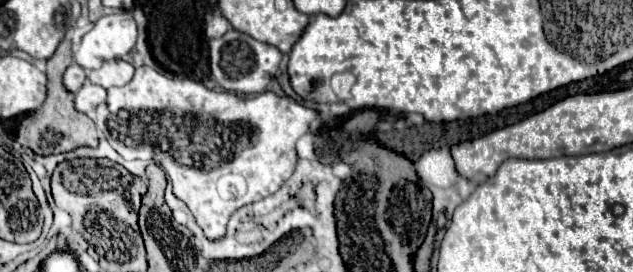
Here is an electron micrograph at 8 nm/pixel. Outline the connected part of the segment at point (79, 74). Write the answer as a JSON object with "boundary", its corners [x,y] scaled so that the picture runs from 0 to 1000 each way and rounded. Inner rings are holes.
{"boundary":[[[112,232],[112,239],[109,239],[109,254],[103,261],[100,305],[103,305],[103,320],[106,320],[109,335],[115,335],[115,342],[118,342],[118,335],[134,305],[134,290],[137,290],[134,254],[131,254],[128,239],[122,239],[122,232]]]}

